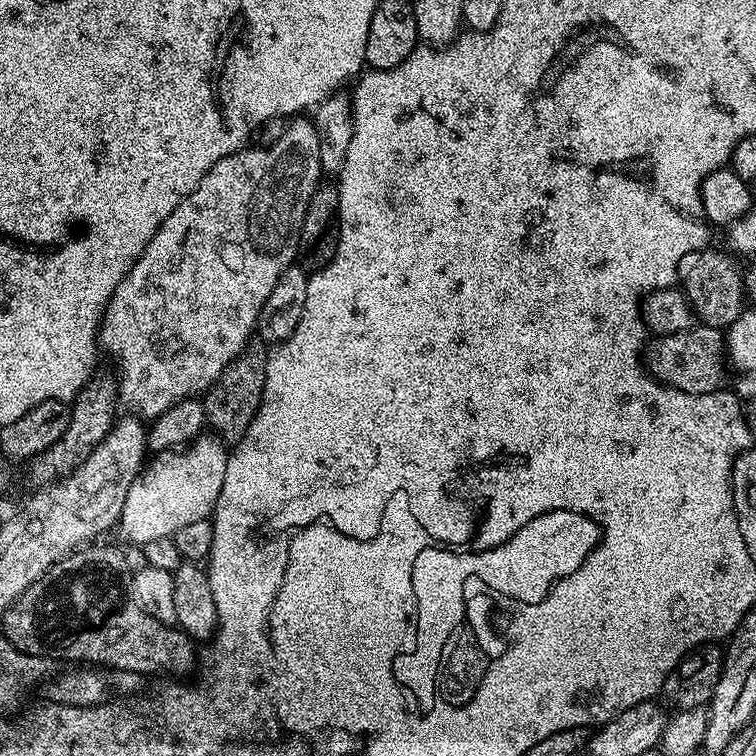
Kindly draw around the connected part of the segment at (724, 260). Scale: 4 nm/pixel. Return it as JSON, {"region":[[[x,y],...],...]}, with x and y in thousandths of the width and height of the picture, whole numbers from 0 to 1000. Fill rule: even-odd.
{"region":[[[937,332],[914,333],[907,336],[907,341],[902,341],[897,376],[926,429],[938,429],[940,434],[960,437],[987,406],[984,361],[980,351],[974,351],[972,337],[962,332]]]}

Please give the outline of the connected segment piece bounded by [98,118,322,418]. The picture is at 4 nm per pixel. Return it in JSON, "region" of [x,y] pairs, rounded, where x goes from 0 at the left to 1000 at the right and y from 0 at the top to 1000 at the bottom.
{"region":[[[392,156],[386,164],[361,190],[351,196],[333,196],[324,193],[316,201],[294,209],[284,220],[270,231],[267,241],[253,254],[242,261],[238,270],[221,286],[214,299],[198,315],[193,331],[180,343],[175,356],[164,365],[151,389],[143,396],[143,406],[138,409],[138,422],[132,425],[130,455],[148,470],[153,487],[159,491],[156,499],[156,529],[160,536],[171,540],[171,546],[185,553],[205,553],[225,542],[228,537],[242,529],[251,529],[274,520],[283,504],[304,484],[310,474],[328,459],[340,438],[344,426],[344,411],[352,405],[352,394],[357,394],[357,384],[368,378],[368,368],[380,354],[388,353],[397,331],[397,306],[401,290],[405,288],[406,272],[410,271],[411,259],[417,257],[425,242],[426,224],[423,220],[423,179],[417,163],[407,156]]]}

